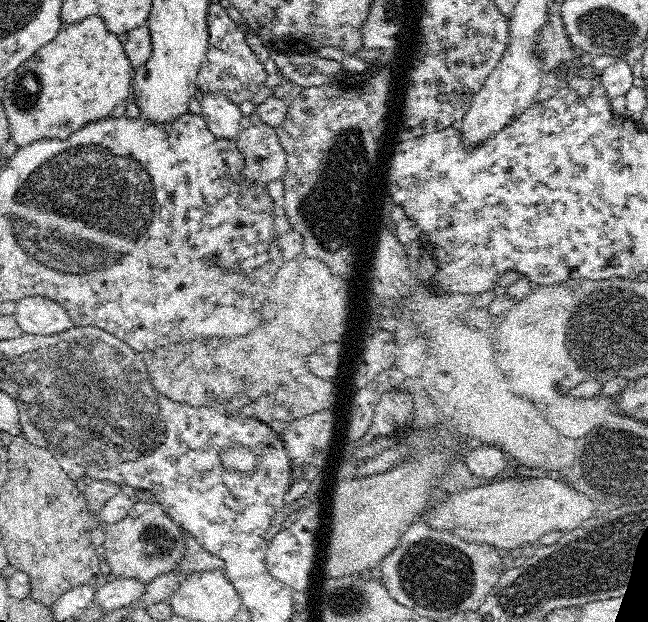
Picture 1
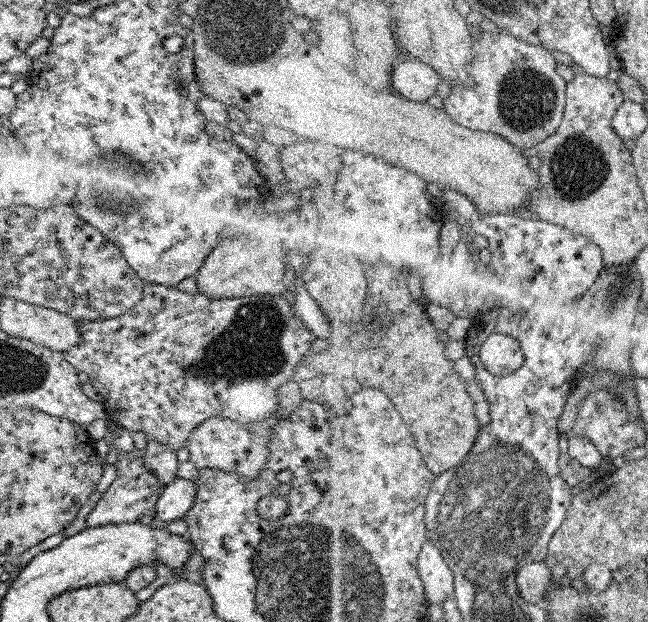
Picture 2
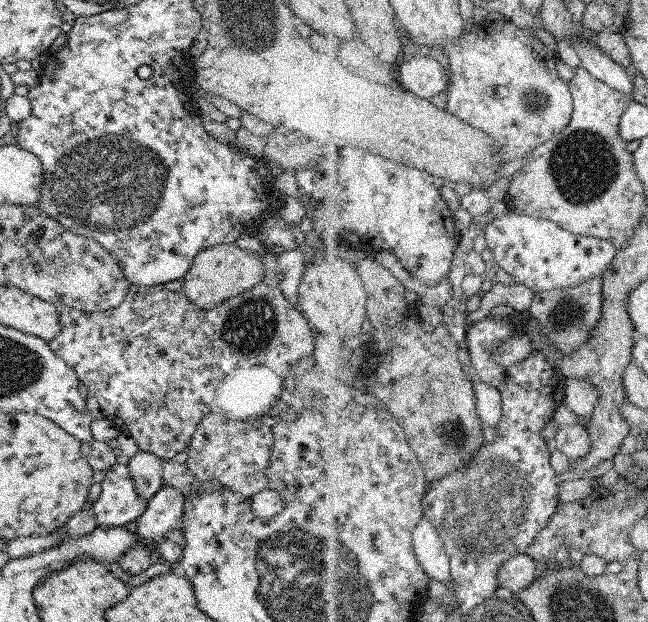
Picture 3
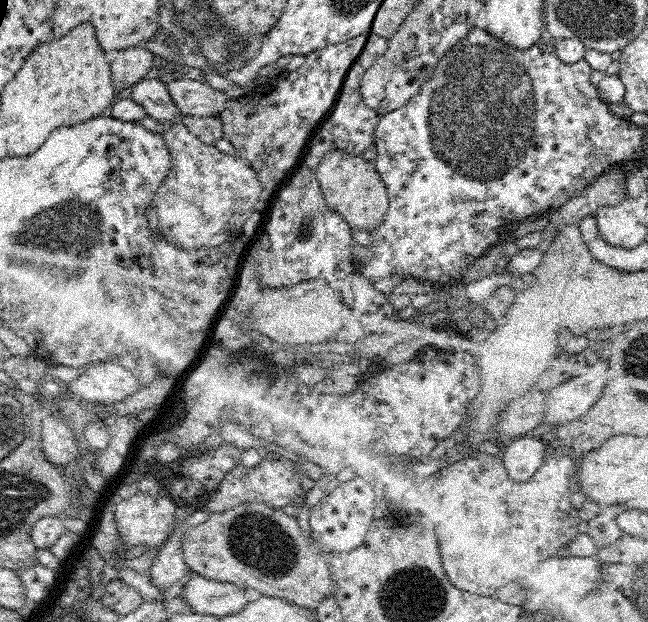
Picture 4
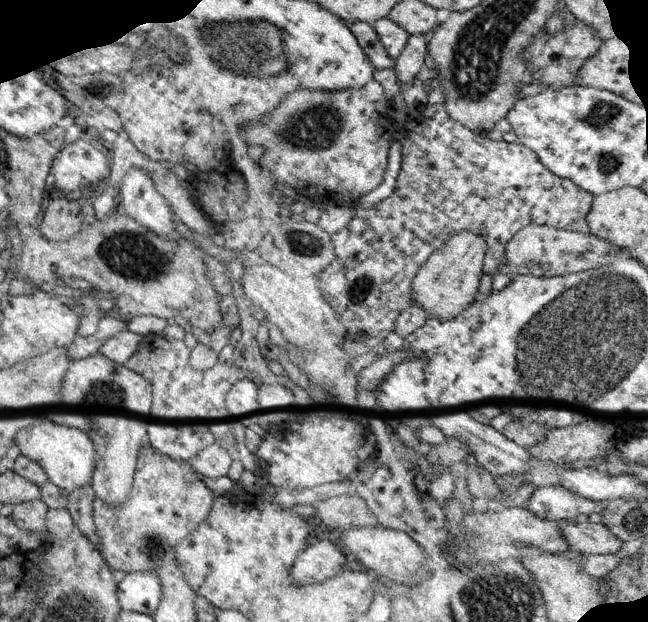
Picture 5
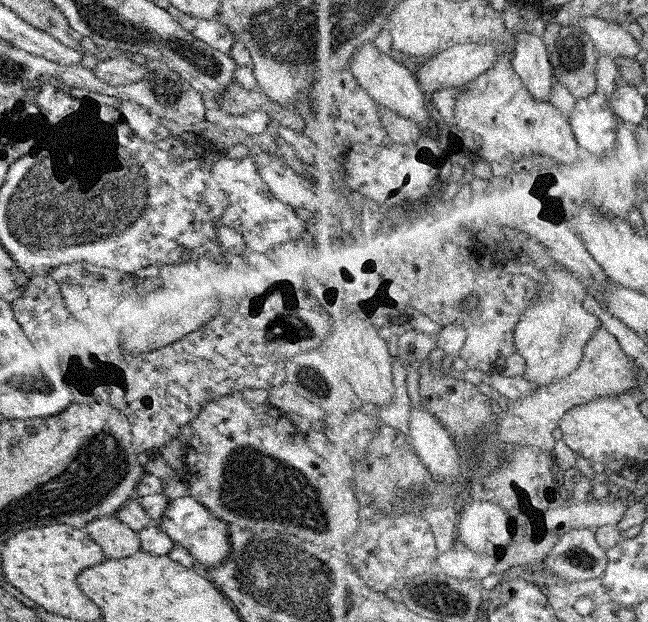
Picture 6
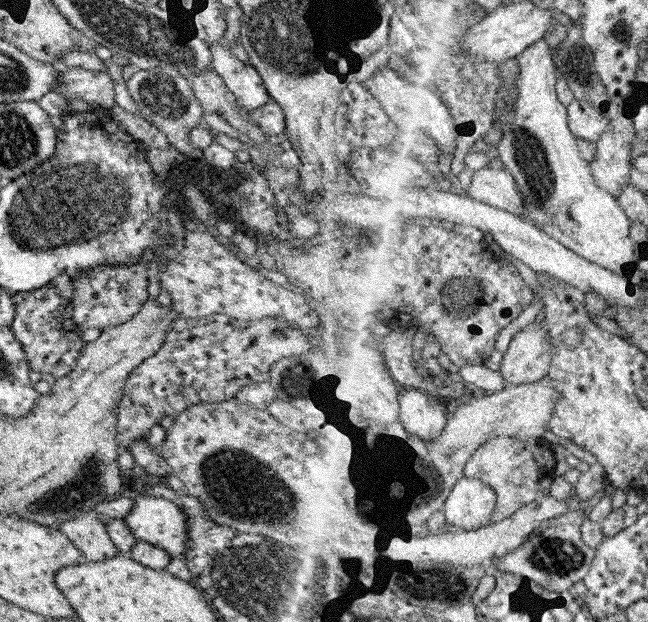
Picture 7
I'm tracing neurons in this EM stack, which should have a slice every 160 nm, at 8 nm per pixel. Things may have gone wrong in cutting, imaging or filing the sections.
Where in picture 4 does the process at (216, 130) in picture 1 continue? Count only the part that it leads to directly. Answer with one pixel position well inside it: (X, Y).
(151, 93)

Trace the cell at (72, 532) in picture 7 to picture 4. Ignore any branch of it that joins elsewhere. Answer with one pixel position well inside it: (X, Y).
(132, 63)

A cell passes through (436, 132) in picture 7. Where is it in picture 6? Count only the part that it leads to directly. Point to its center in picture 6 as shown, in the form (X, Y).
(391, 85)

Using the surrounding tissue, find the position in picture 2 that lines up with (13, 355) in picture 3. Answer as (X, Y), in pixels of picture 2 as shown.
(19, 357)

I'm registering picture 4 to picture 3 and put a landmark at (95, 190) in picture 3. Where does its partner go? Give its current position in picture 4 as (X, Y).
(477, 105)

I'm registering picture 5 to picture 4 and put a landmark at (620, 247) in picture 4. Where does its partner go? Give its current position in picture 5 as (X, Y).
(555, 508)

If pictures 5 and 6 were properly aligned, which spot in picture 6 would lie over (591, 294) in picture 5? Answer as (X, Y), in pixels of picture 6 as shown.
(61, 230)

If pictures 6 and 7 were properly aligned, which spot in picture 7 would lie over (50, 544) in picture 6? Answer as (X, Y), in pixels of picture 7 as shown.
(41, 554)

